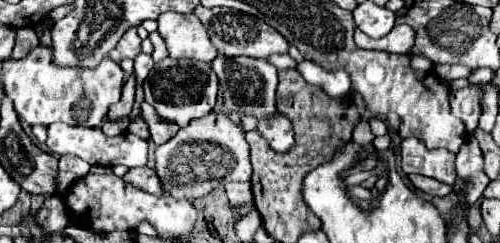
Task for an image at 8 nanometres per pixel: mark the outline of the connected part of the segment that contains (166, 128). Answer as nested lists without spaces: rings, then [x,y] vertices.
[[[142,103],[142,117],[146,119],[146,123],[148,123],[148,127],[150,127],[150,135],[152,135],[152,141],[156,143],[156,145],[162,145],[162,143],[166,143],[168,139],[172,139],[176,133],[178,133],[178,125],[174,125],[174,123],[170,123],[170,121],[166,121],[166,119],[162,119],[162,117],[158,117],[158,113],[156,113],[156,109],[152,109],[152,105],[148,105],[148,103]]]

